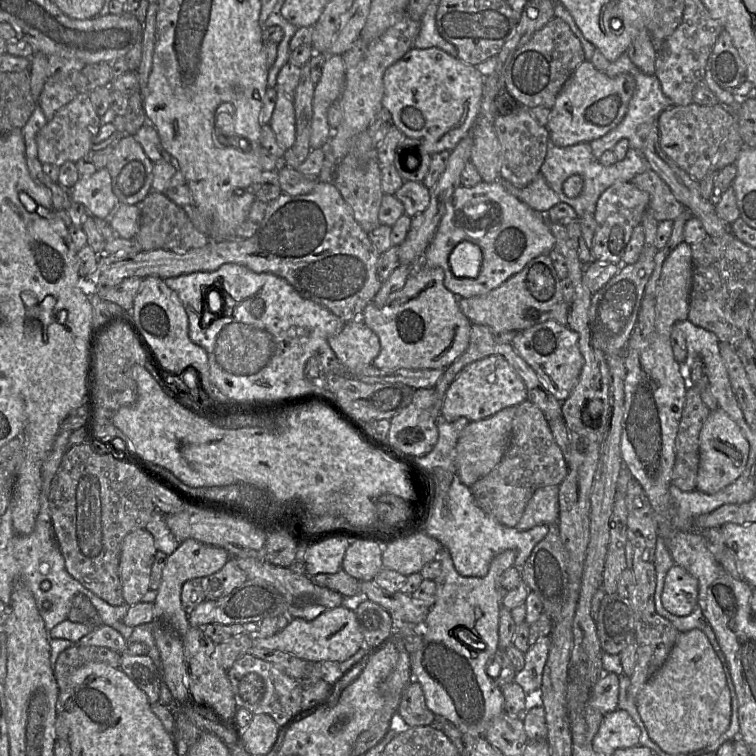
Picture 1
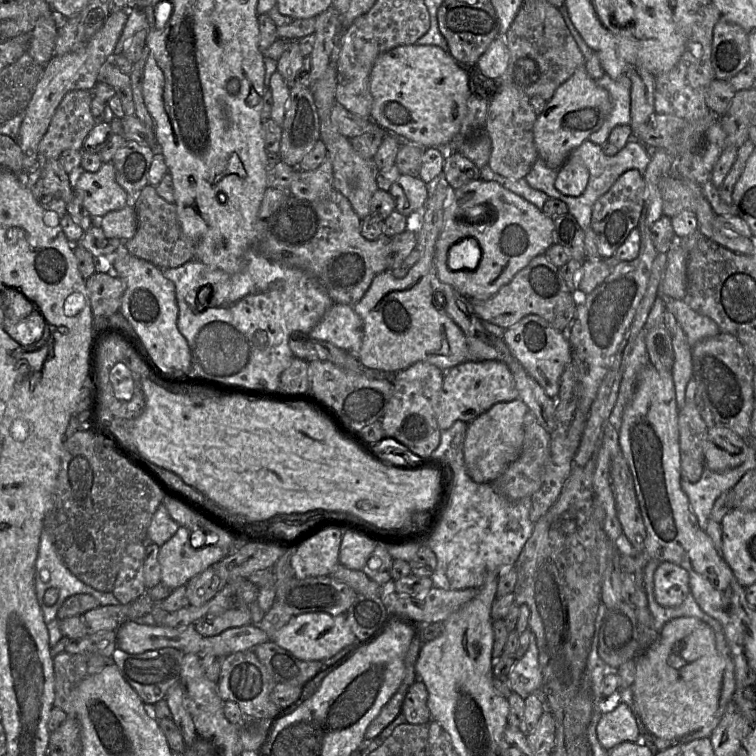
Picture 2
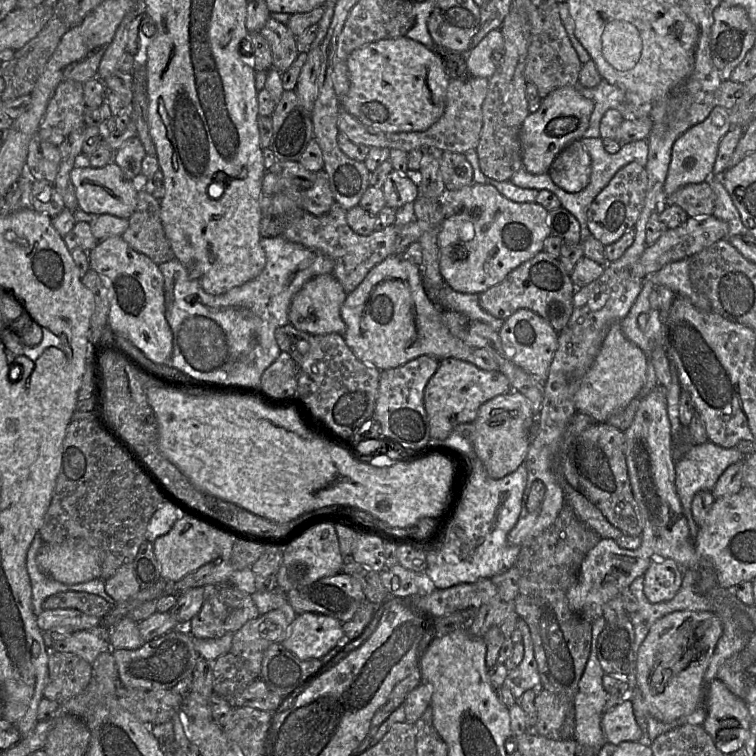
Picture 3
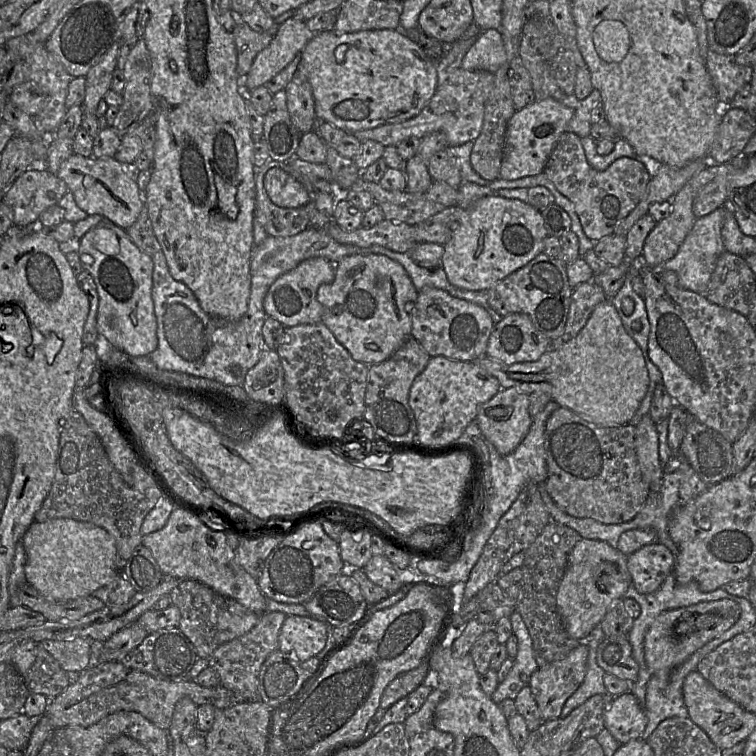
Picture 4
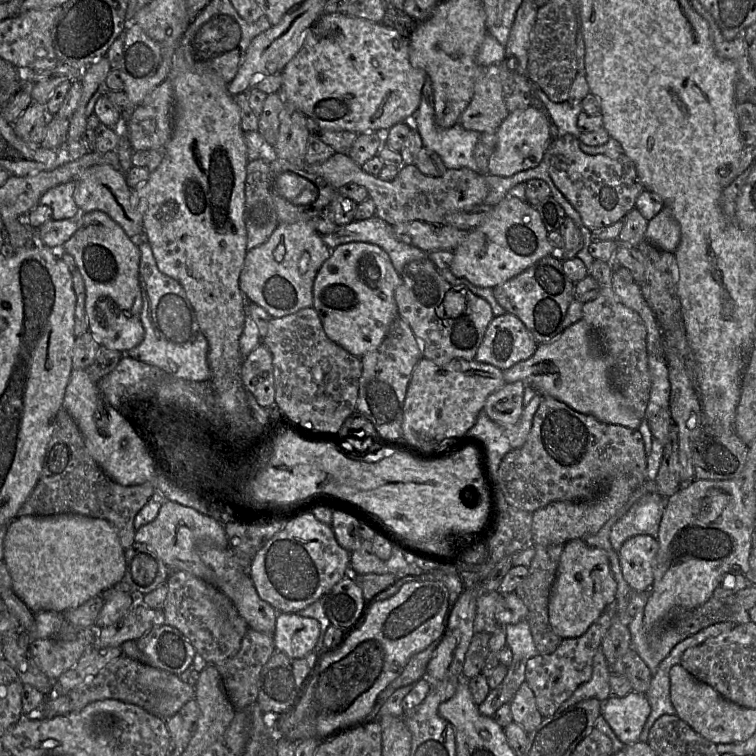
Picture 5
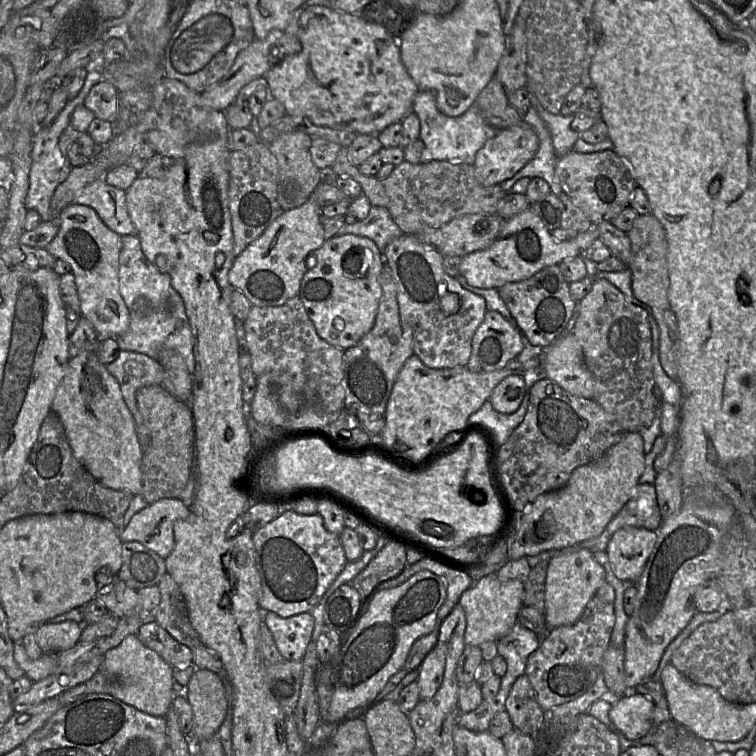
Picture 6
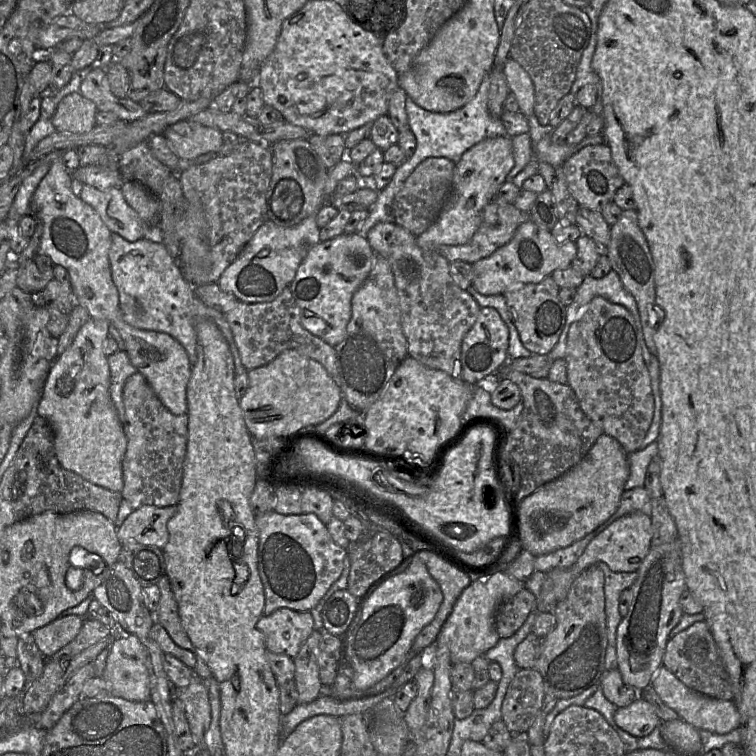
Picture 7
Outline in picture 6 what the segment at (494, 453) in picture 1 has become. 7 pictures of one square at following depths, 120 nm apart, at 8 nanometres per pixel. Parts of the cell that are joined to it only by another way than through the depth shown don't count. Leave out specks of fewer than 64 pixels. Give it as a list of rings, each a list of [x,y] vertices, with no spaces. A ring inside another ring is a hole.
[[[511,375],[503,379],[493,390],[490,401],[493,408],[503,414],[518,410],[526,395],[526,385],[522,376]]]

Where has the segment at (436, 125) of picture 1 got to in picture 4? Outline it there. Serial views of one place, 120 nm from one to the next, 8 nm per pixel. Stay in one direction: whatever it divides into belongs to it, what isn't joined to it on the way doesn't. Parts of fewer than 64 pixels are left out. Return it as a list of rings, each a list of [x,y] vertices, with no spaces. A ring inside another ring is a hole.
[[[399,28],[394,30],[365,30],[341,35],[336,34],[334,30],[314,33],[313,37],[307,42],[301,51],[300,56],[301,60],[298,65],[298,71],[307,78],[311,85],[315,102],[315,114],[318,122],[330,123],[349,133],[373,129],[382,125],[396,124],[411,119],[422,111],[425,105],[434,96],[437,89],[436,63],[426,55],[424,50],[417,43],[403,35]]]

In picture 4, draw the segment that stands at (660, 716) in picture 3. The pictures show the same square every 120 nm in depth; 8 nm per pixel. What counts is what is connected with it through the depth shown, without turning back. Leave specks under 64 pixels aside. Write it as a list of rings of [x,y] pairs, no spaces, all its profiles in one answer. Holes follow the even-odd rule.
[[[728,599],[701,602],[696,605],[673,609],[660,614],[645,635],[644,657],[651,677],[657,678],[658,689],[664,689],[671,672],[683,664],[694,652],[720,636],[738,620],[739,605]]]

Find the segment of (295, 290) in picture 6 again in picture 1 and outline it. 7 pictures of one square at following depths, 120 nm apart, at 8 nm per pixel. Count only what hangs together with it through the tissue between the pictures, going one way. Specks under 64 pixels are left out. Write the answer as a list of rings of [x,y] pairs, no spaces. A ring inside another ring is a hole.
[[[361,319],[347,322],[343,330],[328,339],[329,346],[346,370],[371,365],[380,352],[380,341]]]

